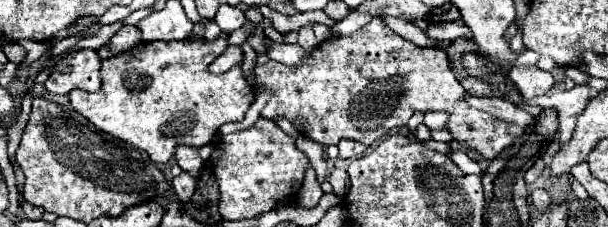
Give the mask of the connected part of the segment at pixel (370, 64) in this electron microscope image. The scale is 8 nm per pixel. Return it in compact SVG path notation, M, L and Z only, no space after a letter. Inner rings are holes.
M372 18L366 26L350 36L330 36L322 44L318 44L312 52L304 54L300 64L286 66L274 60L258 64L254 68L256 84L260 90L270 90L272 98L262 110L264 118L288 118L302 136L318 142L318 144L338 144L342 138L350 138L362 142L364 146L374 146L382 138L388 136L388 130L402 128L408 124L408 118L416 112L428 110L444 110L450 112L450 132L456 142L468 144L470 148L478 150L486 160L492 160L510 144L510 140L522 136L522 128L504 120L490 118L488 112L476 110L466 104L464 88L452 74L448 56L442 48L420 48L402 36L394 34L390 28L382 24L380 18Z

